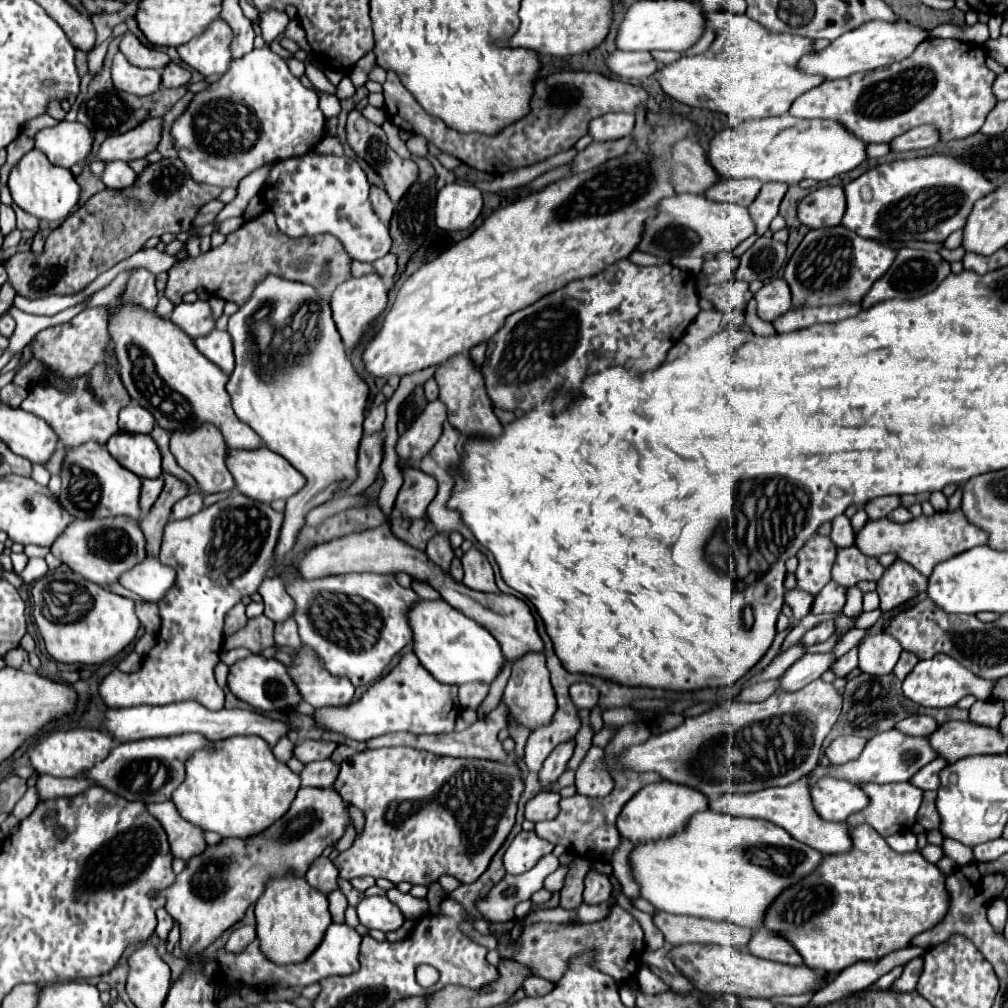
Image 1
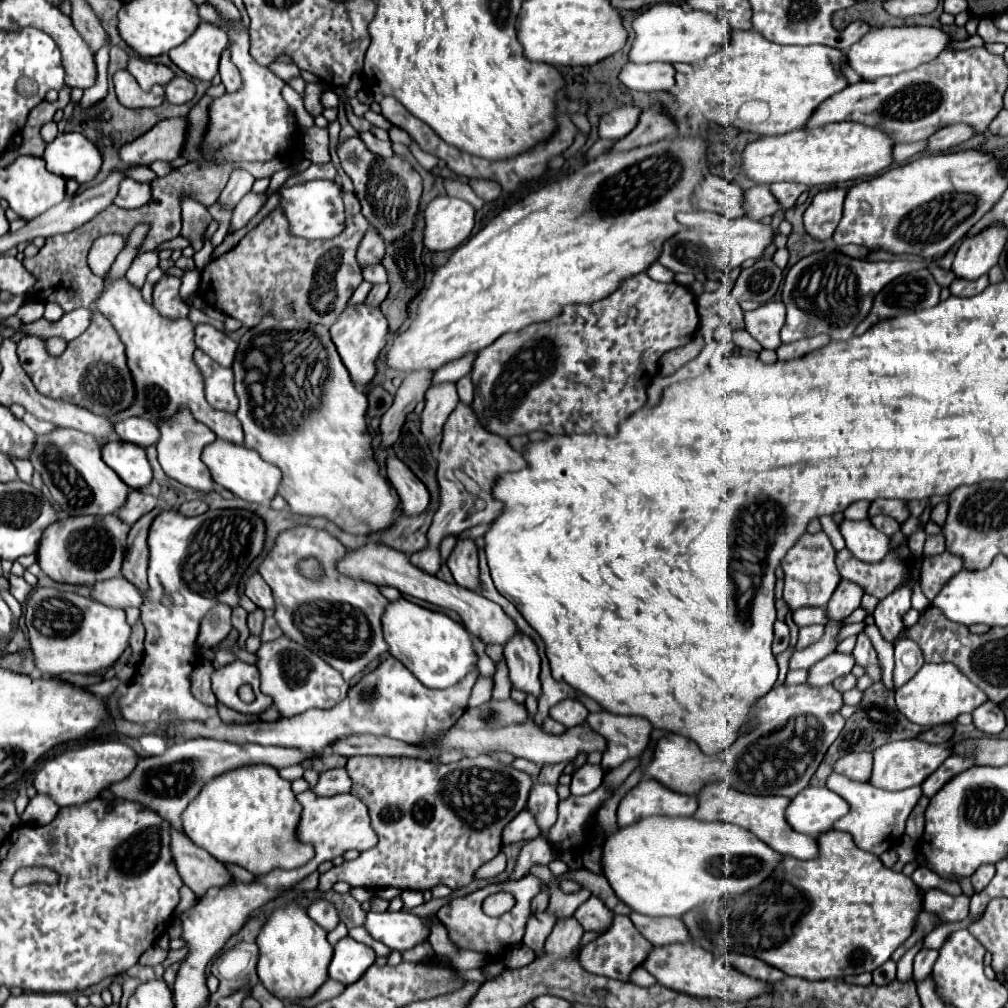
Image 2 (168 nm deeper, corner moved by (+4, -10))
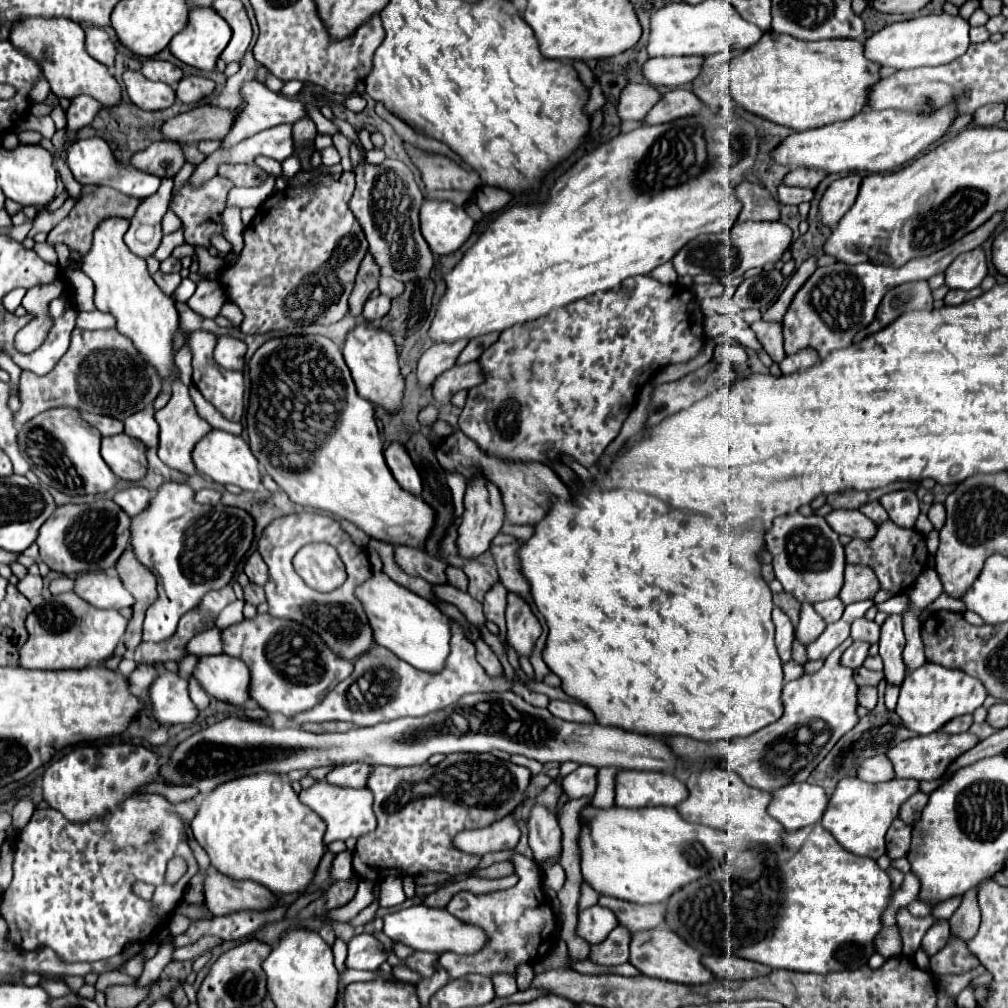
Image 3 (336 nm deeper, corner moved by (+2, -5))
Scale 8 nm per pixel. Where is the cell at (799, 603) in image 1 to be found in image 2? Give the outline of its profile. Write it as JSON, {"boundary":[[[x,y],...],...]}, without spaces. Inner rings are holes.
{"boundary":[[[802,607],[802,609],[794,611],[794,621],[798,627],[806,627],[806,625],[814,625],[814,623],[826,625],[830,619],[826,613],[826,607]]]}

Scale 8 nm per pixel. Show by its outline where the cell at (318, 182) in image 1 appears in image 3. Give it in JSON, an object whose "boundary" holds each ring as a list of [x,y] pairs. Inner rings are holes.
{"boundary":[[[380,276],[380,292],[382,294],[386,294],[386,296],[390,296],[390,298],[394,298],[394,296],[398,296],[398,294],[402,294],[402,290],[404,290],[404,284],[402,282],[398,282],[396,278],[386,278],[386,276]]]}

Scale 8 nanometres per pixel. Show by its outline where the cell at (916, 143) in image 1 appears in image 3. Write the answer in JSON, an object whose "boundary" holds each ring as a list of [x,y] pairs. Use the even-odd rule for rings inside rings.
{"boundary":[[[986,104],[972,114],[970,126],[980,126],[980,128],[990,128],[996,126],[1004,118],[1004,104]]]}

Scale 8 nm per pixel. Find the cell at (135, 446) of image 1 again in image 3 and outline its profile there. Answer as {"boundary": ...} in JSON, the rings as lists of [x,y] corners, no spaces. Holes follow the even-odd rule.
{"boundary":[[[128,434],[102,438],[102,458],[118,478],[136,482],[146,476],[146,446]]]}

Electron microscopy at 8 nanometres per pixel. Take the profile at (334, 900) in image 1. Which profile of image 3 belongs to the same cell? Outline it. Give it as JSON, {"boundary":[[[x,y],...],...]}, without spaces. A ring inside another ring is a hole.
{"boundary":[[[336,938],[332,950],[334,950],[334,964],[336,964],[336,968],[338,970],[344,970],[346,968],[344,966],[344,960],[346,960],[346,944],[340,938]]]}

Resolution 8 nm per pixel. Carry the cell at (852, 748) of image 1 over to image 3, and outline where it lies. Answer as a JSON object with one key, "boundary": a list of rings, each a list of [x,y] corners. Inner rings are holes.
{"boundary":[[[876,754],[874,758],[868,758],[858,766],[858,778],[866,782],[886,782],[894,778],[894,770],[890,760],[884,754]]]}

